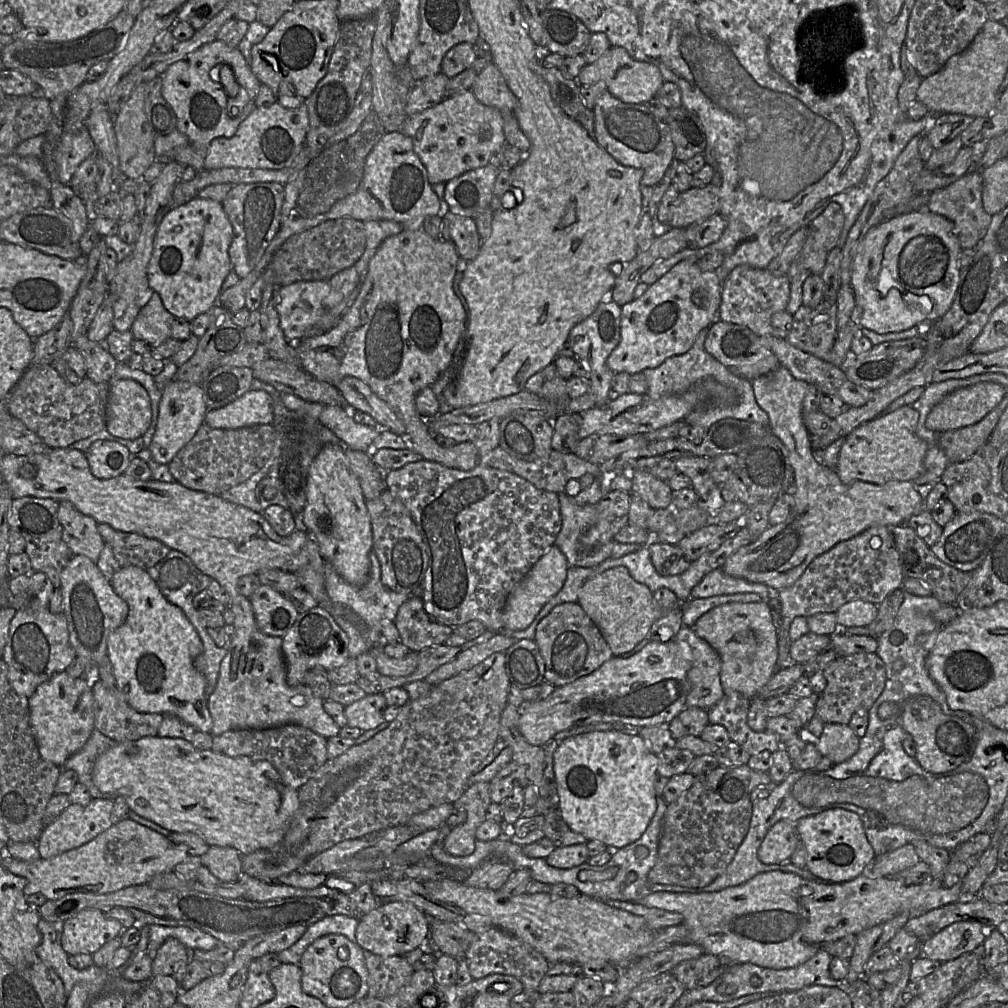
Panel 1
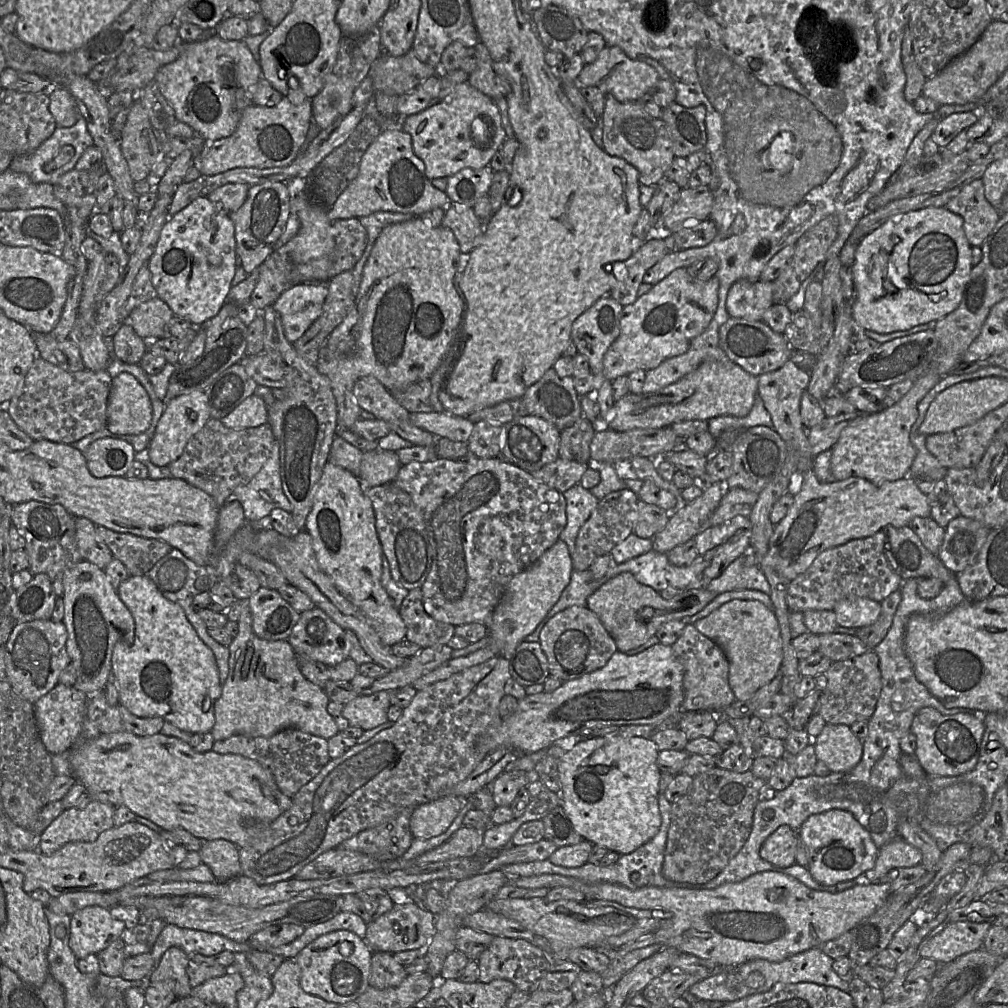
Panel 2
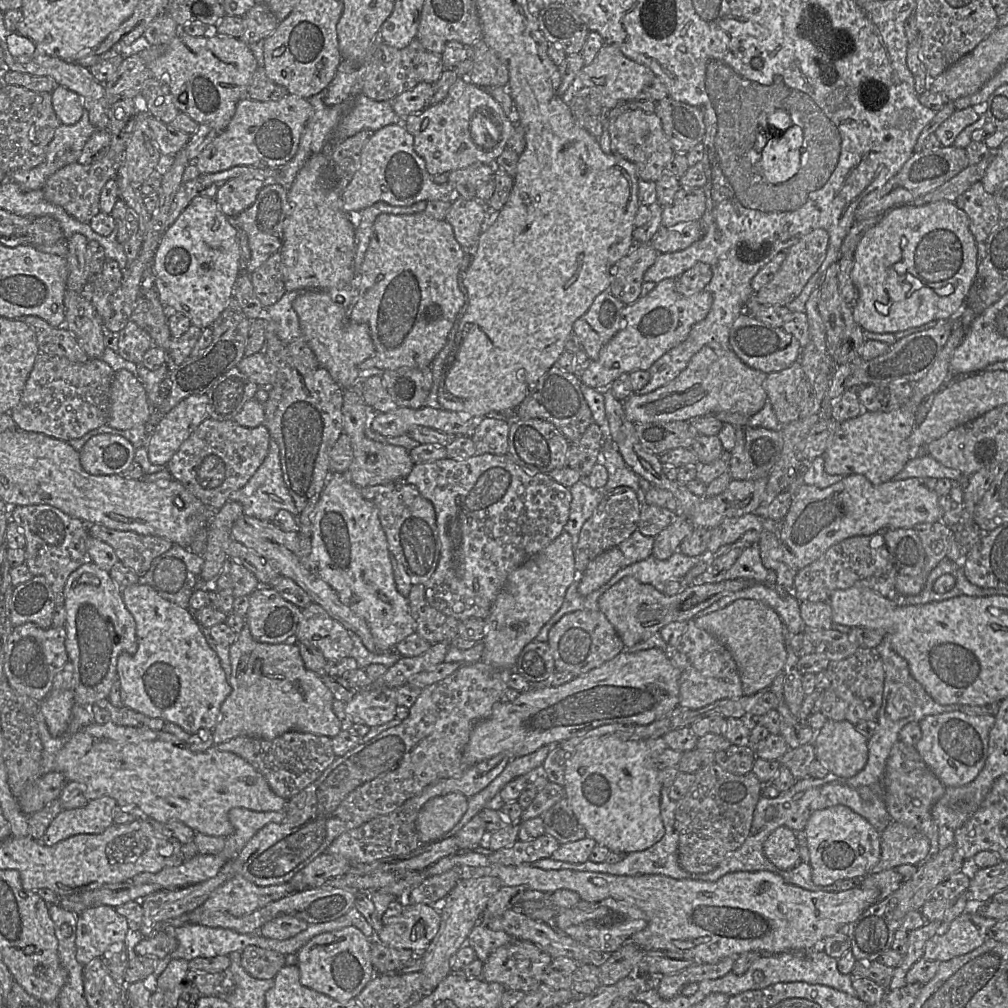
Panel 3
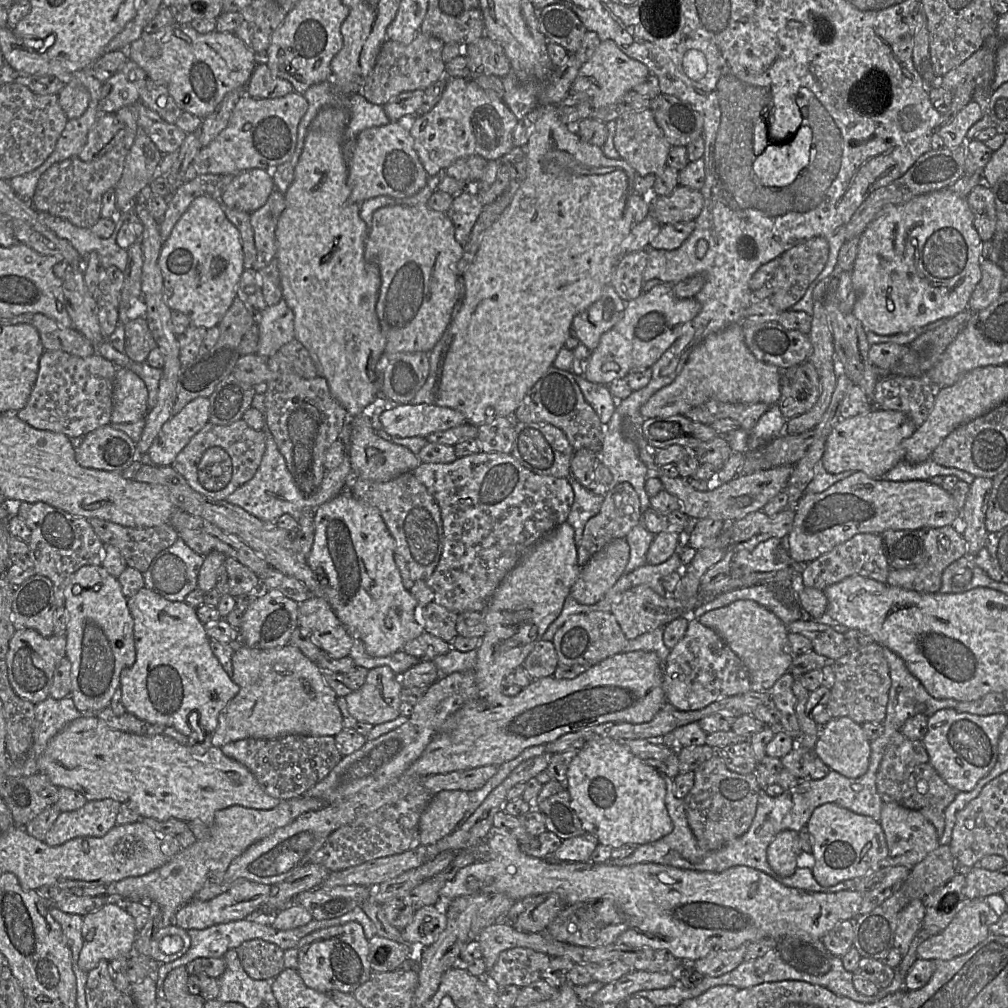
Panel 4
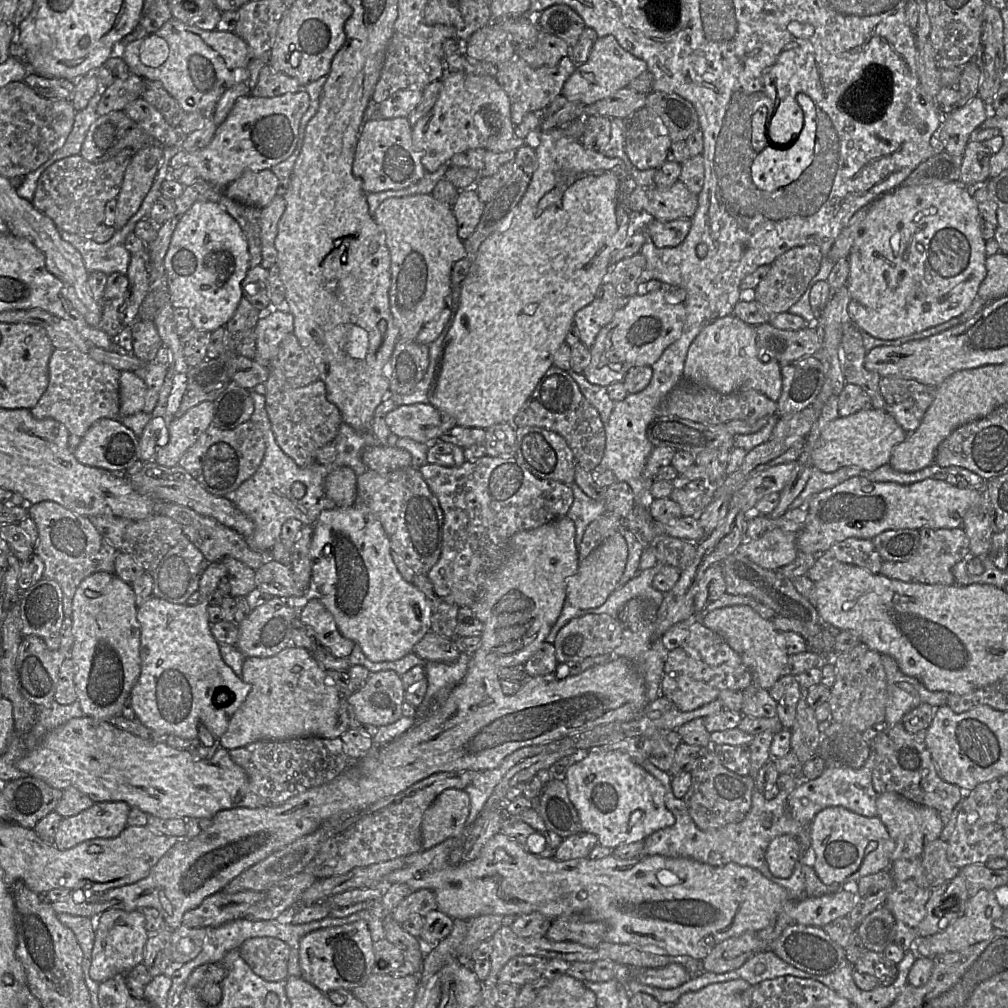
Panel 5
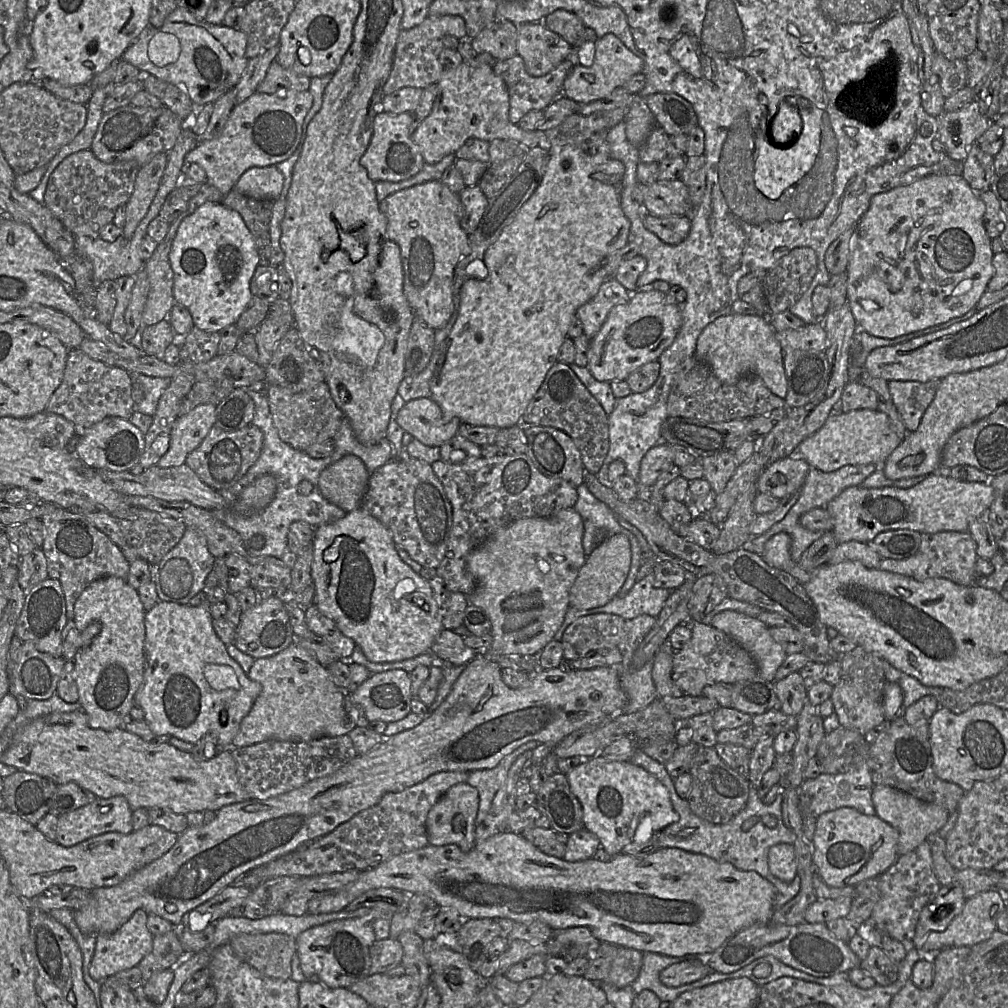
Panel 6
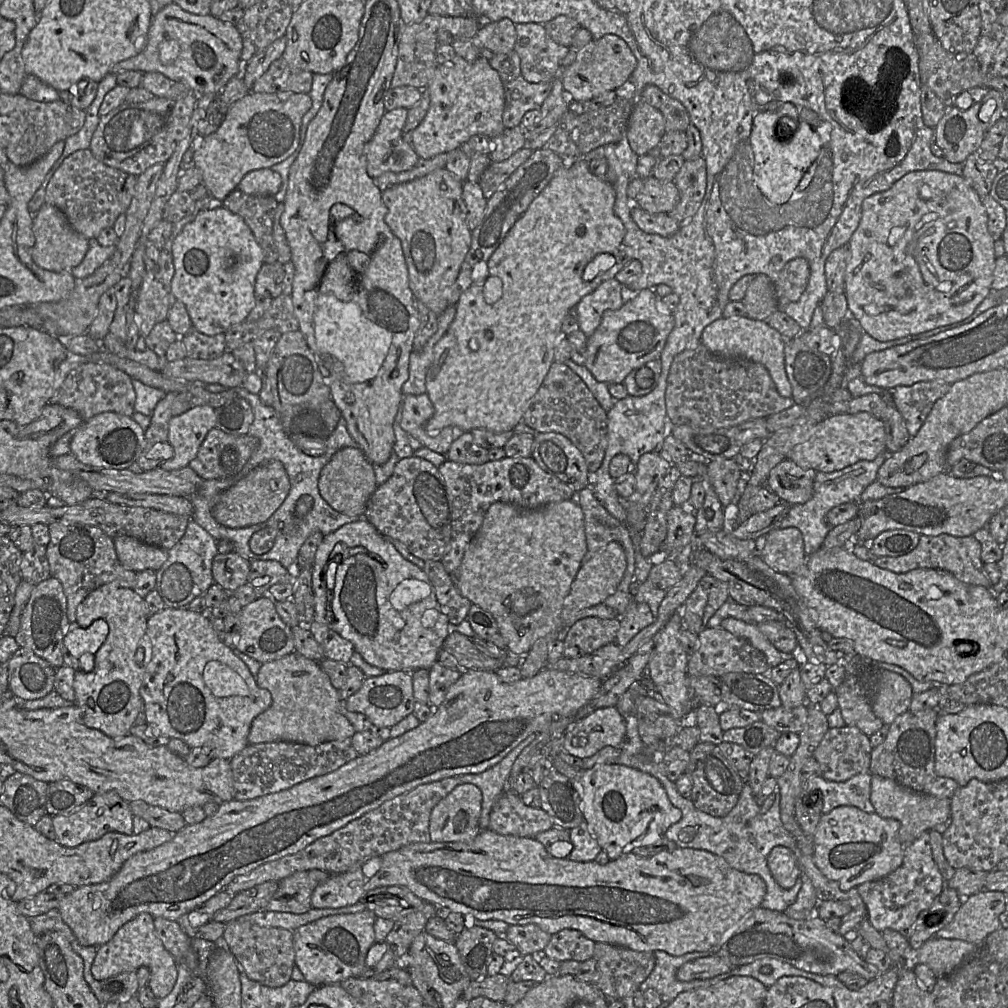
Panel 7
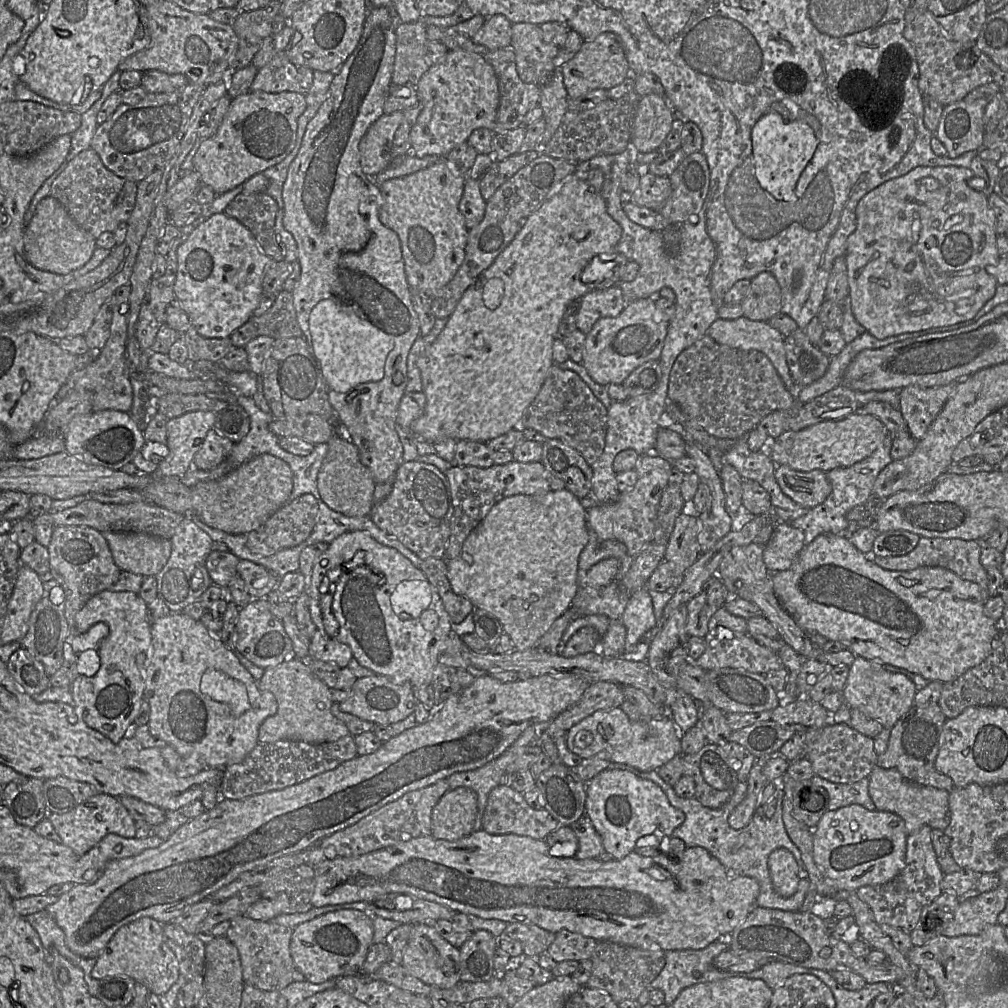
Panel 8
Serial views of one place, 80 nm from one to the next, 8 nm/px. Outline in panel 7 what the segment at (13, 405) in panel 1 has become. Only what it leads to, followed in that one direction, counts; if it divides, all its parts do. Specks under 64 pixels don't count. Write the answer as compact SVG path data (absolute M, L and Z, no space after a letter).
M86 362L68 374L60 389L51 398L50 403L74 409L83 420L88 420L103 412L132 416L135 412L135 398L132 378L126 372L110 364Z

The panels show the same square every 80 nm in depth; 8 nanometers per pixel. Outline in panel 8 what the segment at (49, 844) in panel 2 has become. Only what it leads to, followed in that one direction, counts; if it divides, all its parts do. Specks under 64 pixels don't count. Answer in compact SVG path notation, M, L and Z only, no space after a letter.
M96 793L74 809L63 814L47 812L47 816L58 833L61 843L70 847L75 854L83 855L104 836L115 833L125 838L136 836L135 820L120 800L106 793Z

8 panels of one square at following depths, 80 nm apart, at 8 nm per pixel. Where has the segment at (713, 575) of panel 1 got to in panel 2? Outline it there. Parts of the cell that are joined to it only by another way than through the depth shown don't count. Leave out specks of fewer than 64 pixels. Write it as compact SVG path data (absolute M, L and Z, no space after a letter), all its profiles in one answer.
M751 550L735 559L716 578L702 582L702 586L717 595L730 590L759 590L766 594L770 593L770 584L757 564L756 555Z

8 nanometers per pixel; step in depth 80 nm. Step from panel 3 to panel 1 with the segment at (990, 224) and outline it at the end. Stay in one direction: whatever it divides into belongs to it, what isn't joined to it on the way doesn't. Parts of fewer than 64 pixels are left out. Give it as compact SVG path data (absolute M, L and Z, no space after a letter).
M971 169L950 185L929 194L926 209L949 219L953 223L953 232L962 249L974 248L986 235L990 226L992 216L983 208L982 191L982 172Z

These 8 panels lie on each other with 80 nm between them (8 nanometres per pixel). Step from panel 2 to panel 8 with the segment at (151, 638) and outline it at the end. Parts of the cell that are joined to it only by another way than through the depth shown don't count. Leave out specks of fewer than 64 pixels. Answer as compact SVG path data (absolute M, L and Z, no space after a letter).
M171 612L165 617L151 623L153 639L153 656L146 671L146 686L144 700L150 706L148 726L150 733L165 740L181 757L188 757L197 753L206 762L207 768L225 769L232 764L239 763L254 749L258 742L259 727L263 721L276 714L278 704L275 696L269 691L262 691L251 673L240 663L233 650L229 649L222 640L214 637L200 620L195 620L183 612Z

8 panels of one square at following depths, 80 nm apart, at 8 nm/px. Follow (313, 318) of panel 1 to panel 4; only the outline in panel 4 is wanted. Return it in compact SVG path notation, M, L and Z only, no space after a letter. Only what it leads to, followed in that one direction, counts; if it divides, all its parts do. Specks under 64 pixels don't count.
M284 298L275 305L267 306L258 315L257 324L259 326L259 343L256 353L266 360L276 353L281 346L295 339L294 313L289 308Z

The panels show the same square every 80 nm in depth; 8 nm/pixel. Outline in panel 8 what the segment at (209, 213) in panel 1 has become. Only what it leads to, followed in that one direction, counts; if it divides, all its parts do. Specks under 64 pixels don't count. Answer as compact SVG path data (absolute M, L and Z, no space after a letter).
M214 213L201 222L178 247L175 298L196 331L207 338L230 337L246 323L263 294L263 276L275 261L267 256L252 234L236 218Z

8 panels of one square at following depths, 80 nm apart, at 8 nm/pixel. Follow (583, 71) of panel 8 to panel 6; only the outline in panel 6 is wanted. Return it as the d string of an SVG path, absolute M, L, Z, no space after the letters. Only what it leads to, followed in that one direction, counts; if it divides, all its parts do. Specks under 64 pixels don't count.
M606 34L595 42L594 58L590 66L574 65L563 84L562 95L586 104L600 100L622 87L631 77L642 73L643 60L630 51L614 34Z

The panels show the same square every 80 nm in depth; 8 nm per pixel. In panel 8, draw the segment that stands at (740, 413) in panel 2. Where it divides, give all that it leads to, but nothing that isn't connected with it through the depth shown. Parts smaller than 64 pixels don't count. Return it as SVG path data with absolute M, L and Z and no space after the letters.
M745 316L737 319L715 320L707 331L717 343L740 350L764 353L782 379L786 389L795 397L796 387L789 372L785 337L765 321L753 321Z

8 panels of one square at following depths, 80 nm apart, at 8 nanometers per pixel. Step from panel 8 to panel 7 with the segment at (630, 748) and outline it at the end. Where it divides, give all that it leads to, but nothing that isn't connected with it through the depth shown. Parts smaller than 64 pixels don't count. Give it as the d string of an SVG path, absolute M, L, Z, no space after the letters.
M616 707L600 708L577 721L564 735L563 750L581 759L606 746L621 747L626 721Z

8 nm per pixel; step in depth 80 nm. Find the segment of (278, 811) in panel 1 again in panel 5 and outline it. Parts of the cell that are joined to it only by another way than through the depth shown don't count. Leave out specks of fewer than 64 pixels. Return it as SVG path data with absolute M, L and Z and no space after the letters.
M88 715L72 718L47 733L16 762L16 767L60 790L74 786L93 802L125 801L130 807L162 819L213 818L223 809L270 805L253 790L246 771L231 759L226 748L219 747L209 759L199 758L187 749L174 748L166 742L147 741L114 726L110 721L96 720Z

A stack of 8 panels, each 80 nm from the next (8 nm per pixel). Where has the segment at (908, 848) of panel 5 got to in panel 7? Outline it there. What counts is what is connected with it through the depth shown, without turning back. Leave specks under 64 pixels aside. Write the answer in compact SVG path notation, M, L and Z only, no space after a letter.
M879 775L871 776L870 802L879 816L899 821L898 835L903 845L912 843L923 832L945 822L951 816L950 800L915 792Z

